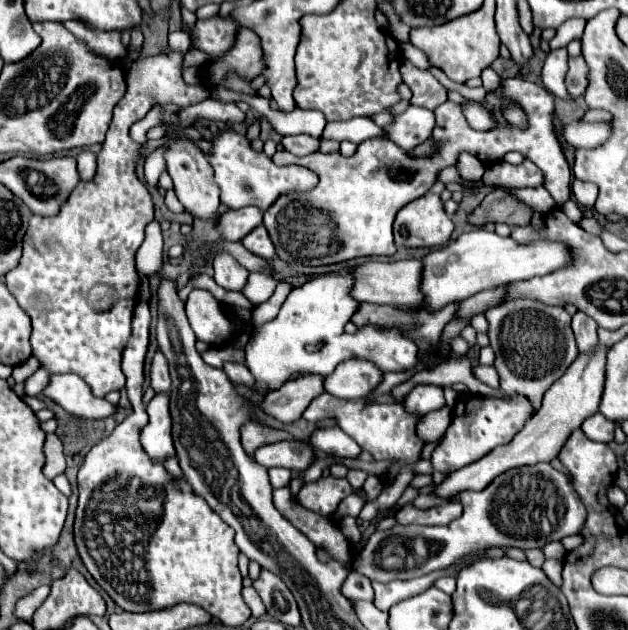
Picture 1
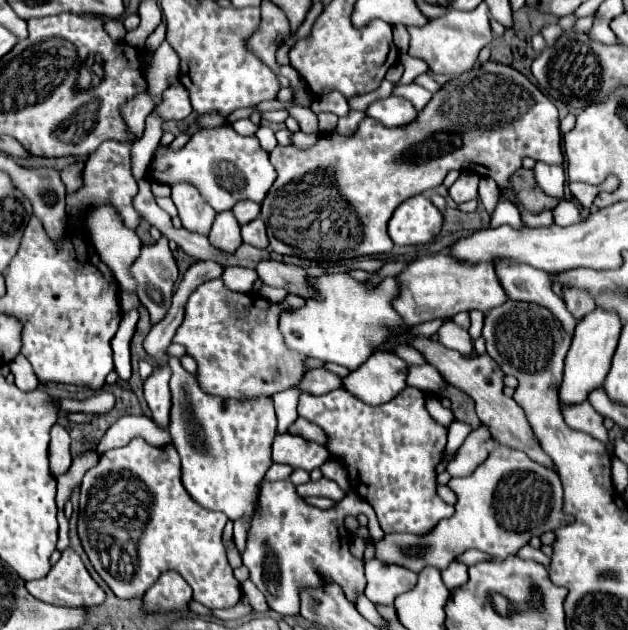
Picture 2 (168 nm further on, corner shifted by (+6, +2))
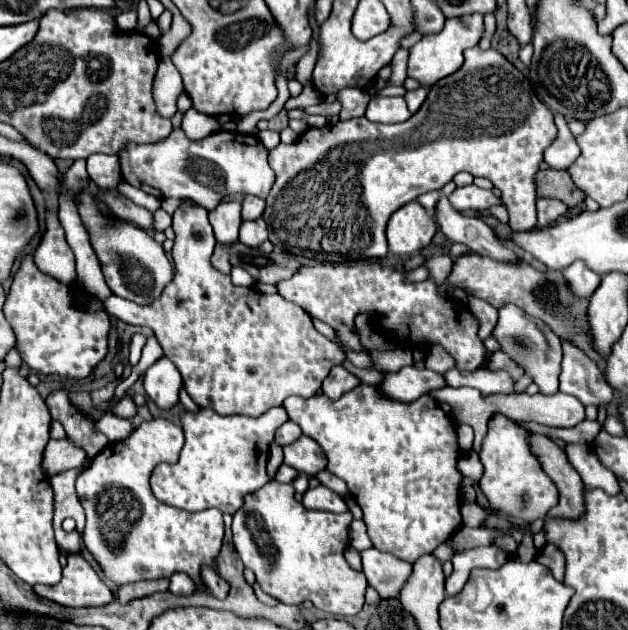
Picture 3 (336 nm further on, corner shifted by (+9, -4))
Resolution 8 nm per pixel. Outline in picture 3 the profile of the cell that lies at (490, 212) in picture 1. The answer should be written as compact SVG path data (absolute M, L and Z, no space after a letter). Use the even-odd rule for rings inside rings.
M540 170L536 174L536 196L538 198L556 198L564 202L568 208L580 204L584 200L582 190L570 182L570 174L566 170Z

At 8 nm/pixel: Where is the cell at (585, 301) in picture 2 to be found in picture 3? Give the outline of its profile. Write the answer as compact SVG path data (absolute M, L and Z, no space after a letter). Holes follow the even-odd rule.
M584 262L570 264L562 274L576 298L590 298L594 290L600 286L600 276L586 268Z

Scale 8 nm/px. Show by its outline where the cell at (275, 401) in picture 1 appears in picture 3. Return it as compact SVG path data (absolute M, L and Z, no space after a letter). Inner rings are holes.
M334 366L326 380L322 382L322 394L326 394L330 400L338 400L342 394L354 390L358 384L360 380L356 376L352 376L342 366Z

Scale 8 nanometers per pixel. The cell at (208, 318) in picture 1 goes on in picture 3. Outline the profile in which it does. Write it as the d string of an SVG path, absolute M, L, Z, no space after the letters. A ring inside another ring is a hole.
M184 202L178 206L172 218L172 228L176 232L172 248L176 274L174 280L164 288L158 302L140 305L112 294L108 300L104 300L104 310L116 320L146 326L152 330L166 358L170 358L182 374L186 392L196 404L200 404L200 408L212 408L218 414L244 414L258 418L270 408L282 406L288 396L314 396L320 390L322 380L326 378L330 368L338 366L346 358L342 348L322 336L300 306L284 300L278 294L268 296L256 292L254 288L234 286L230 282L230 276L218 274L210 266L210 256L214 252L216 240L206 210Z

